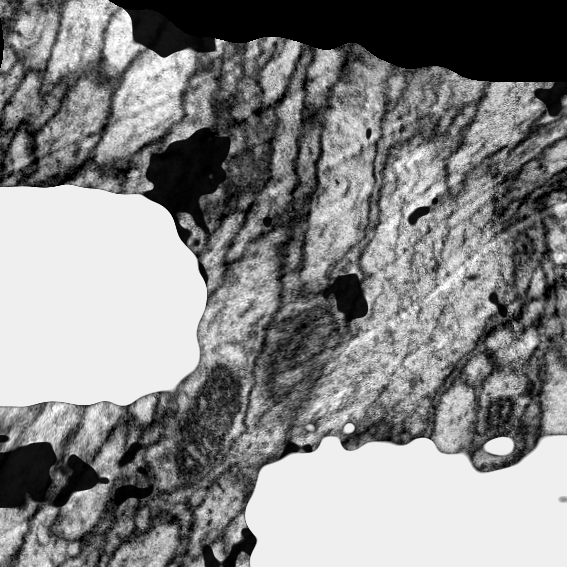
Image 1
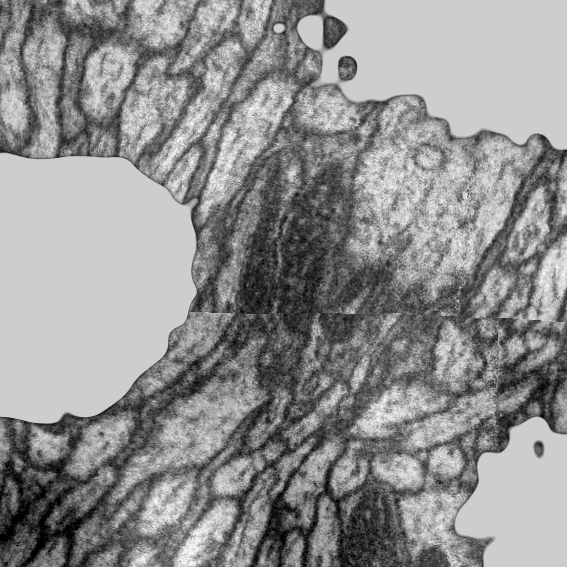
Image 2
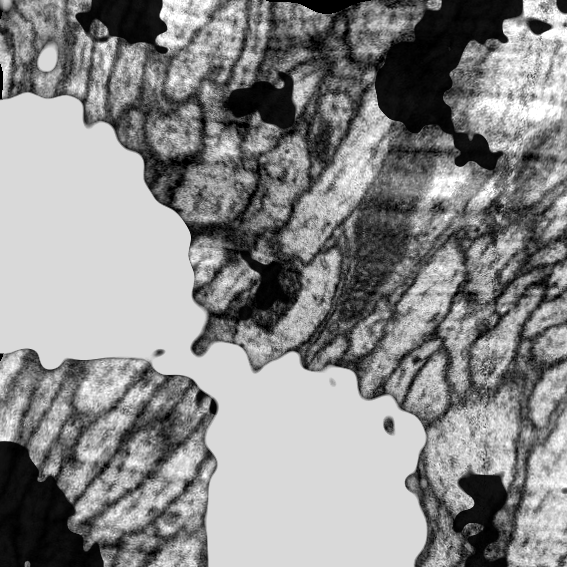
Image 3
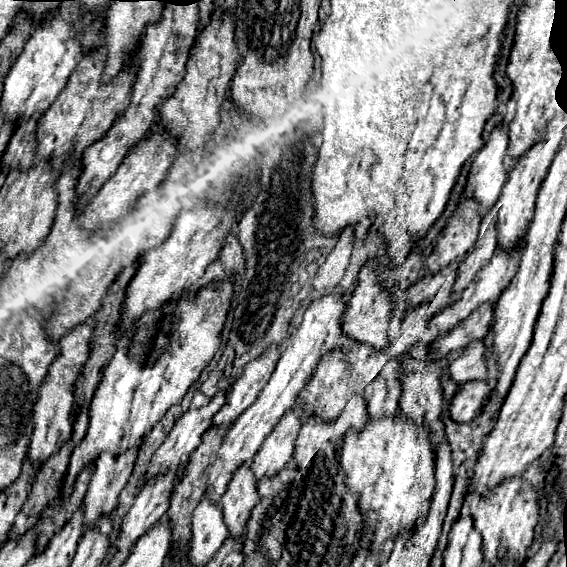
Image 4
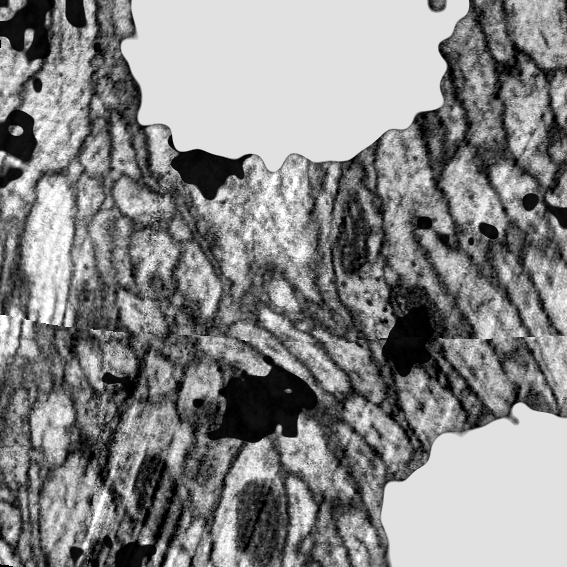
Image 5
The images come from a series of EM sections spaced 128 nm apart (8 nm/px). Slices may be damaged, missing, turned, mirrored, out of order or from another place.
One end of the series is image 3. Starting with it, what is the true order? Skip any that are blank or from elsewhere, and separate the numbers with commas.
3, 4, 2, 5, 1

